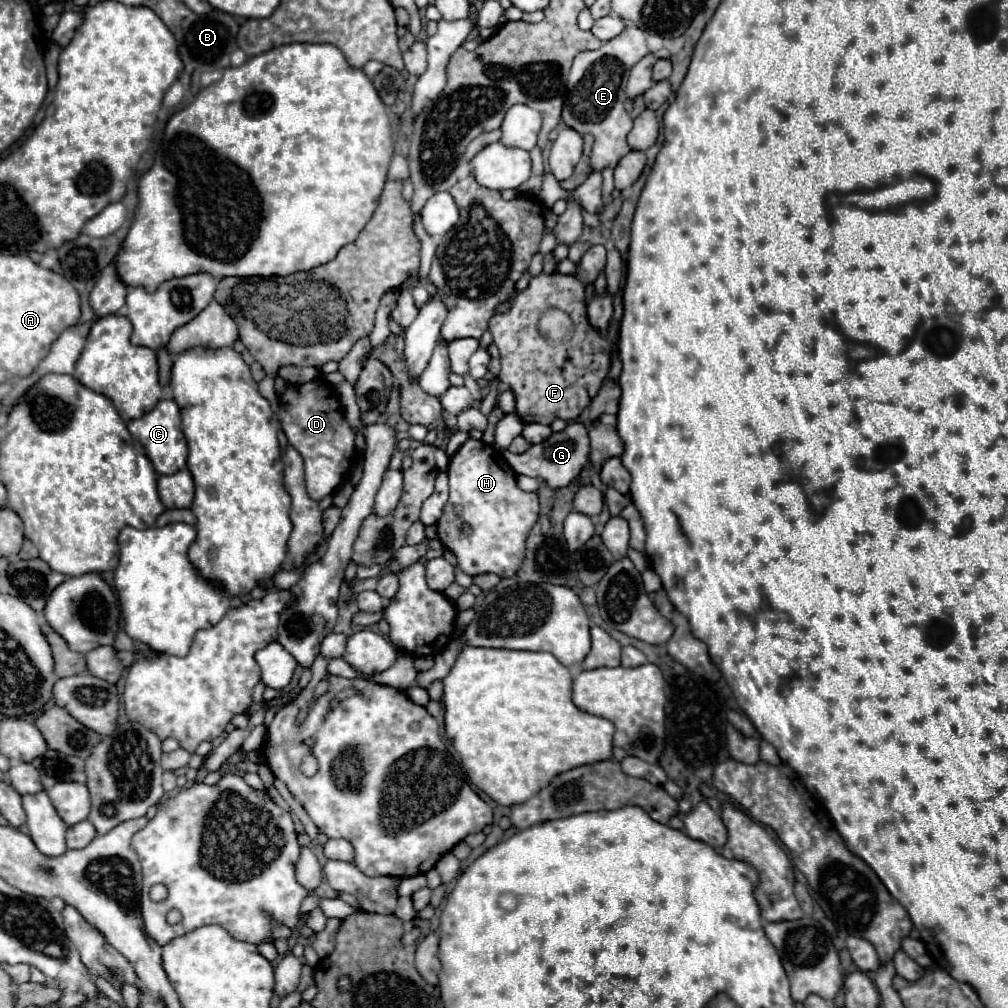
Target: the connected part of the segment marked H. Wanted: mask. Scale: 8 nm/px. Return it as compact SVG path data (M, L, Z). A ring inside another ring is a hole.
M472 437L450 459L448 477L450 477L450 499L444 507L444 513L442 513L440 521L436 523L438 537L440 537L442 545L446 545L456 555L458 567L470 577L484 575L484 573L494 573L502 579L512 577L516 573L516 569L520 567L520 561L524 557L526 537L528 537L532 525L538 519L538 495L518 489L516 473L504 461L502 453L496 451L492 445L488 445L484 441L476 441ZM456 507L460 507L462 513L456 513ZM462 521L472 527L472 535L460 533Z

